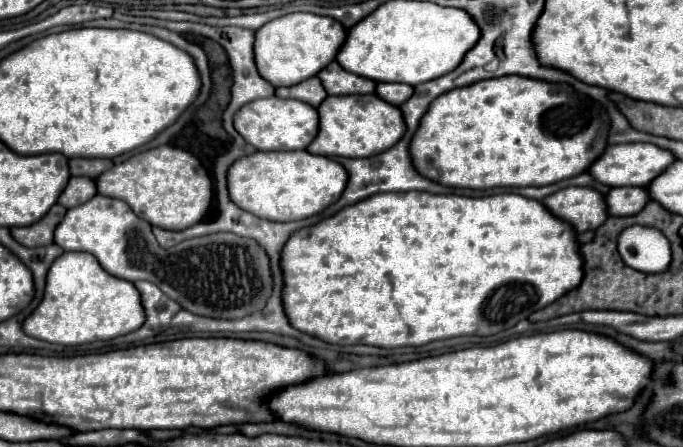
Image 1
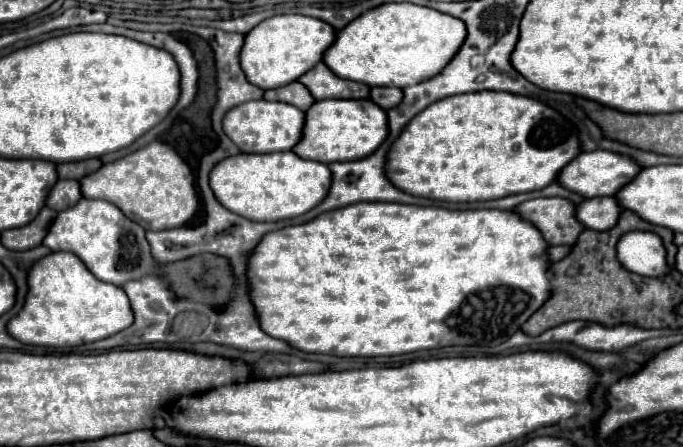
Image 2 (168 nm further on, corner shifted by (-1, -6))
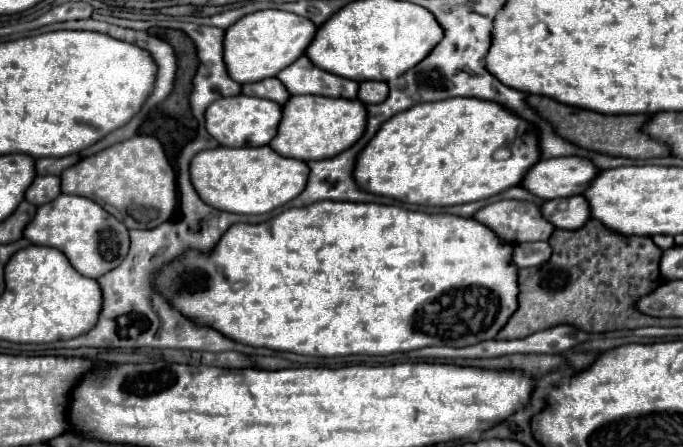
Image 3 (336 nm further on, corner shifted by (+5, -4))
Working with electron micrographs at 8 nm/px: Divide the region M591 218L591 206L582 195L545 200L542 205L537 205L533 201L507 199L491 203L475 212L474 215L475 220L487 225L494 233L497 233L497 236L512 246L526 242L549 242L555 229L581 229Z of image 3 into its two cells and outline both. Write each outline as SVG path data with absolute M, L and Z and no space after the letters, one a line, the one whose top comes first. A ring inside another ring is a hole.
M582 195L545 200L542 212L556 229L581 229L592 218L589 201Z
M497 201L475 212L474 219L487 225L512 246L526 242L549 242L556 229L545 219L542 205L533 201Z

